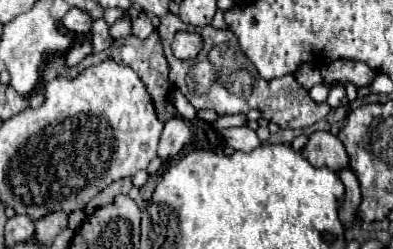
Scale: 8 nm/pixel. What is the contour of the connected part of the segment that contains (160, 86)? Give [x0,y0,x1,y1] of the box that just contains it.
[111,31,171,103]

